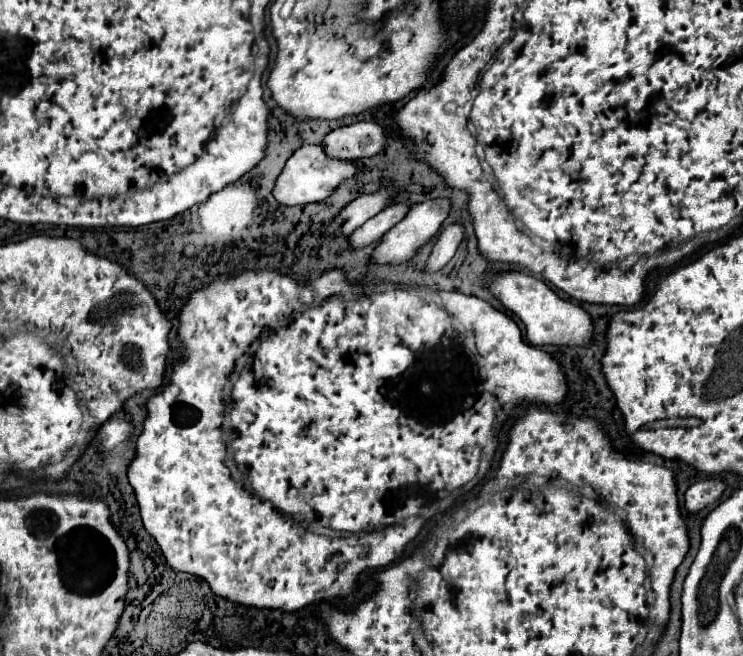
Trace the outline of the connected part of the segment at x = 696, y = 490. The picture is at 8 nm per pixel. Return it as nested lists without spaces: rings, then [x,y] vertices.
[[[708,478],[708,480],[694,482],[684,494],[684,508],[690,514],[698,514],[706,506],[714,504],[722,496],[722,492],[724,492],[724,482],[720,478]]]

